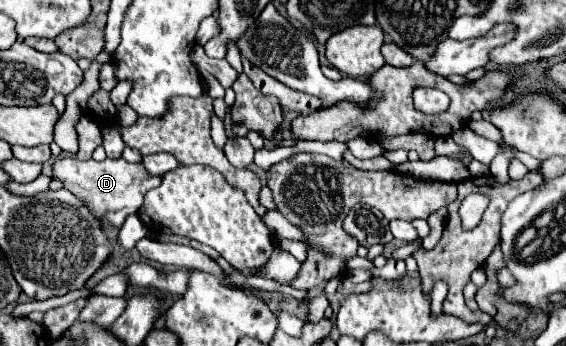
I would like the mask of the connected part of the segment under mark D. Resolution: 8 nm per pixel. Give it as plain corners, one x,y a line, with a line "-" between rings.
75,156
55,162
53,176
63,180
65,188
73,192
77,198
89,202
89,208
93,210
93,214
97,214
99,220
111,222
115,226
123,226
125,218
129,214
135,214
141,208
145,192
159,186
163,178
163,176
149,174
143,164
129,164
123,158
119,160
105,158
103,162
95,162
95,160
81,162

